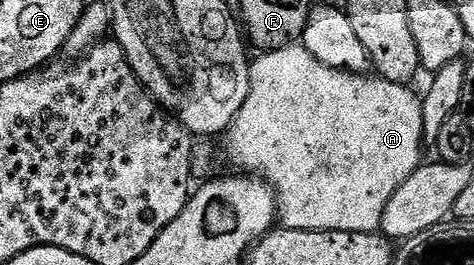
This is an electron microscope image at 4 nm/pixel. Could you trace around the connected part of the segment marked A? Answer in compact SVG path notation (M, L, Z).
M295 42L280 50L261 53L250 65L250 89L248 98L244 98L244 106L231 122L228 135L225 137L226 148L230 151L230 160L235 169L246 174L257 174L274 189L278 198L281 227L292 230L316 230L317 232L378 232L382 227L384 208L388 200L404 182L423 163L422 144L426 140L424 134L424 114L422 113L422 96L414 93L413 87L404 84L393 84L377 74L359 74L336 70L332 66L324 66L320 58L312 58L301 43Z

